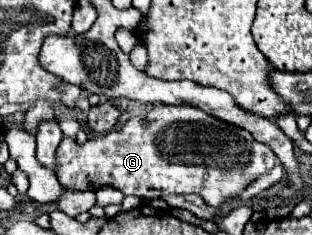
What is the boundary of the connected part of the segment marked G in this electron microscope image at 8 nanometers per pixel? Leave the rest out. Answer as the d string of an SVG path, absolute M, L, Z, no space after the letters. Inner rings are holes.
M158 105L144 117L128 119L124 125L120 125L120 131L116 129L106 135L88 137L82 145L76 145L76 139L72 137L64 137L56 151L56 177L66 189L96 191L110 185L120 189L124 195L136 195L146 201L170 193L198 193L210 207L220 207L226 199L238 197L244 187L258 179L258 175L272 171L274 165L276 157L270 147L254 141L254 137L250 137L250 133L246 133L244 129L226 125L224 121L202 113L200 109L190 109L190 105Z

